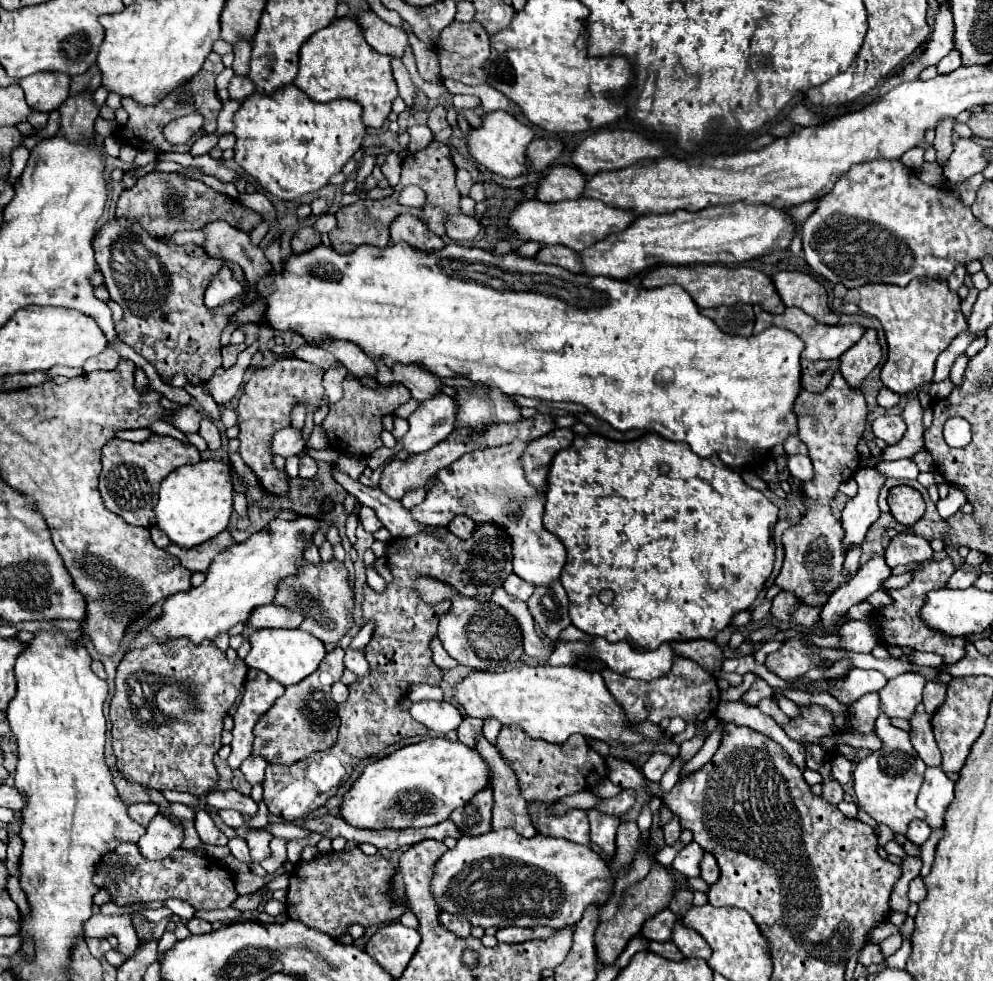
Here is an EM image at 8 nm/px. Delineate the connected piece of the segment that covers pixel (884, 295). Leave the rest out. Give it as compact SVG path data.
M920 277L906 287L864 285L850 289L844 303L856 303L864 313L880 319L888 341L888 359L880 371L880 379L894 393L912 393L922 383L932 381L938 355L956 335L968 329L966 315L960 309L960 295L950 291L948 283L938 277Z

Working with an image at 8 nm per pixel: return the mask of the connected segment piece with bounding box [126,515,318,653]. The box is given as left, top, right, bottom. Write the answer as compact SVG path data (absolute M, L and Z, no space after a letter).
M304 515L296 521L274 519L268 523L266 531L258 531L244 543L232 545L212 561L206 581L200 587L194 587L188 593L174 593L164 601L162 613L136 633L136 639L126 653L180 637L188 637L192 643L200 645L202 641L214 641L220 633L228 633L236 623L244 623L252 609L272 603L280 579L296 573L296 567L304 561L302 551L306 547L300 541L300 535L304 533L310 539L316 527L318 523Z

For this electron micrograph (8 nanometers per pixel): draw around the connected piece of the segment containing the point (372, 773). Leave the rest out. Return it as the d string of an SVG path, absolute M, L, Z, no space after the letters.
M444 737L424 739L368 763L362 775L344 793L340 817L352 827L374 831L430 827L446 821L456 807L468 803L488 779L490 769L474 749Z

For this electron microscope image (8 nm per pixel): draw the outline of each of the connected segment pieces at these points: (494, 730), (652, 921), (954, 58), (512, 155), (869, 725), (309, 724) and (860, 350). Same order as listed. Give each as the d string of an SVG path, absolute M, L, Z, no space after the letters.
M486 719L486 721L484 721L484 737L486 737L490 743L494 743L496 737L498 737L500 727L502 727L502 725L496 723L496 719Z
M664 909L656 915L652 915L644 925L642 925L642 935L648 941L670 941L670 933L672 933L672 925L676 923L676 915L670 909Z
M952 49L940 63L938 63L938 73L948 73L948 71L954 71L956 67L962 65L962 57L960 57L960 51Z
M492 111L482 115L482 125L472 127L468 135L468 151L470 155L484 165L486 169L504 175L504 177L518 177L526 167L526 145L532 141L532 129L520 121L516 121L506 111Z
M866 693L850 705L852 709L852 727L860 733L874 733L876 717L880 715L878 693Z
M334 647L324 663L296 687L288 687L286 693L274 703L274 707L260 717L254 727L254 749L252 755L264 755L270 763L296 763L306 759L314 751L322 751L334 745L338 735L340 719L336 715L336 703L330 697L330 687L342 677L344 671L344 649Z
M866 329L864 339L860 339L860 343L856 343L856 347L850 347L840 357L840 361L842 361L840 373L852 389L860 389L866 375L880 363L880 357L882 357L882 349L880 349L876 331Z

